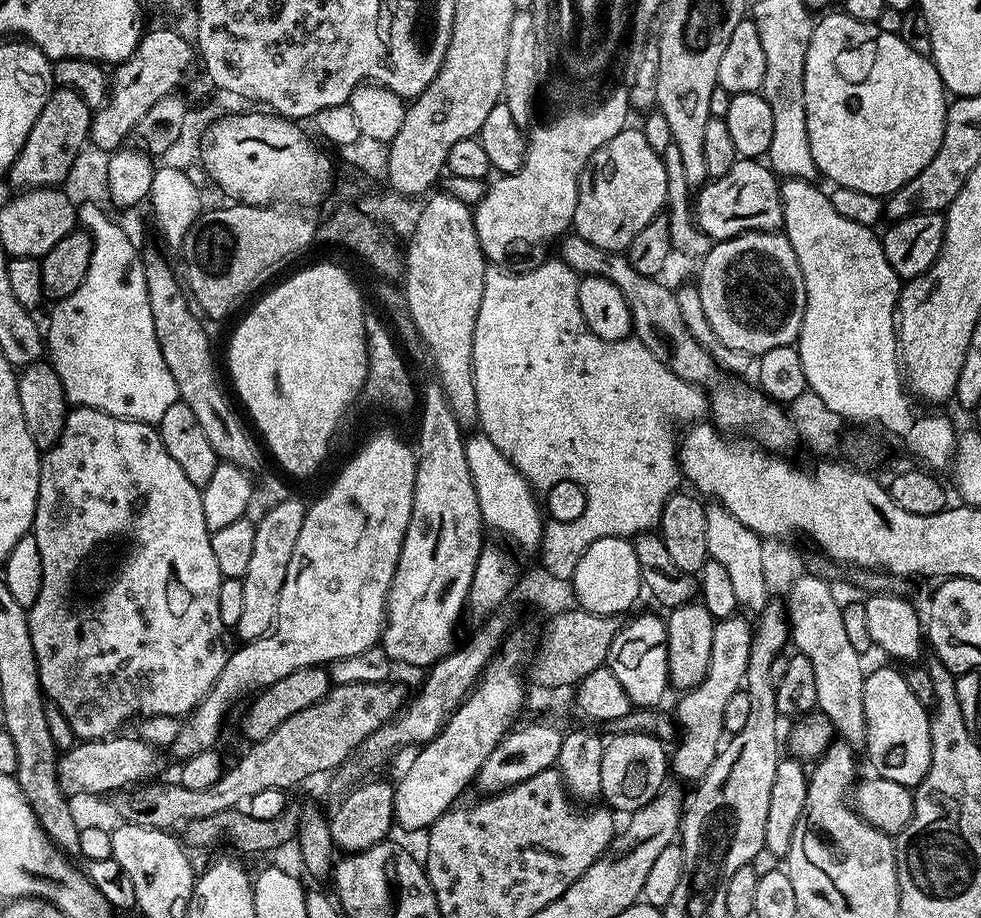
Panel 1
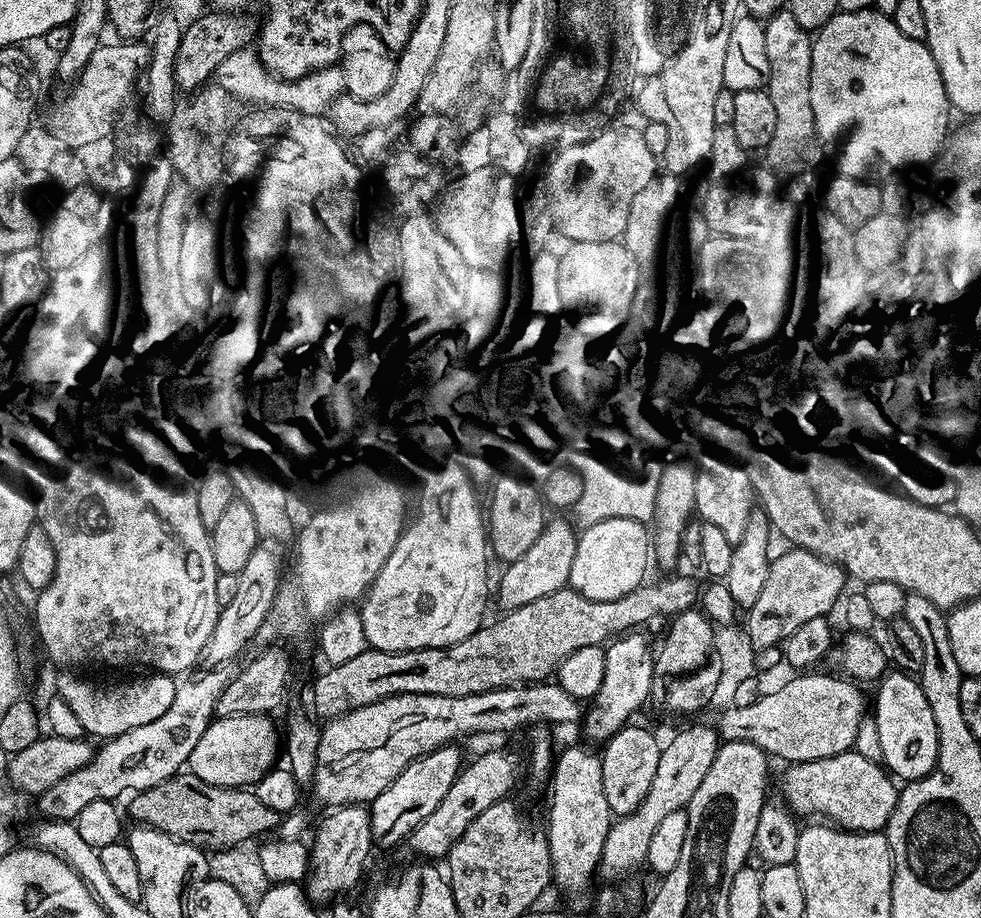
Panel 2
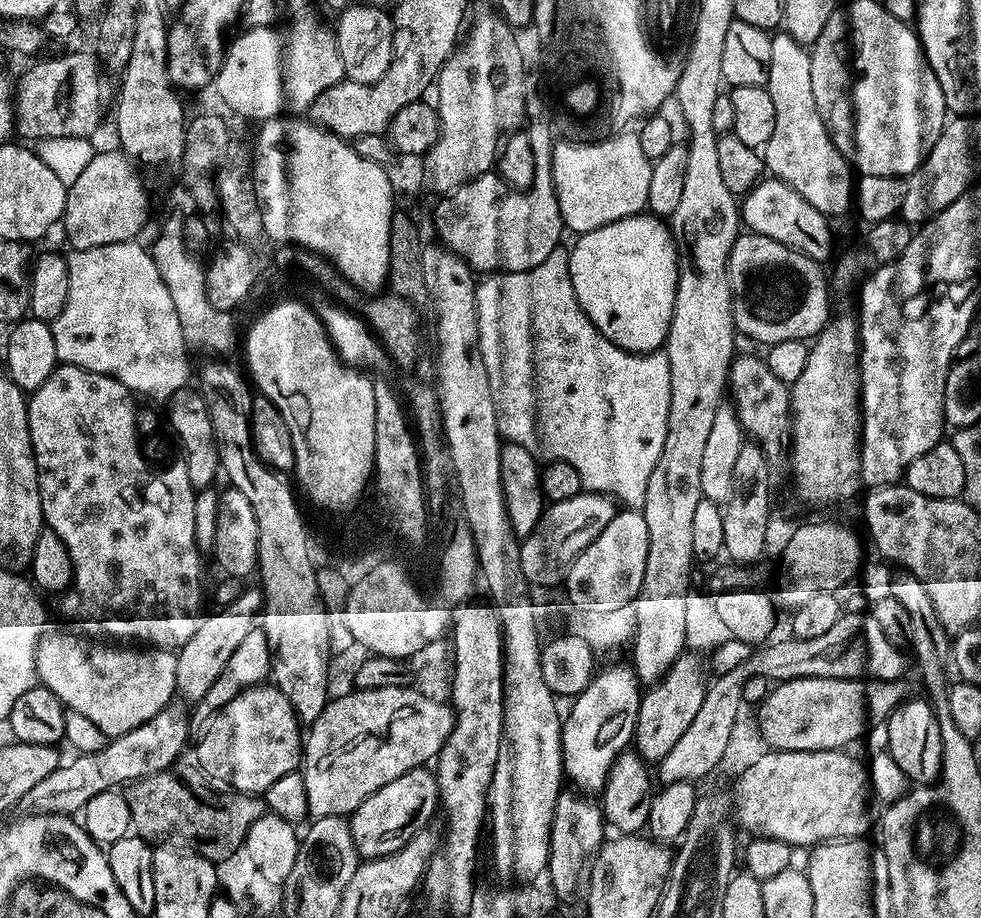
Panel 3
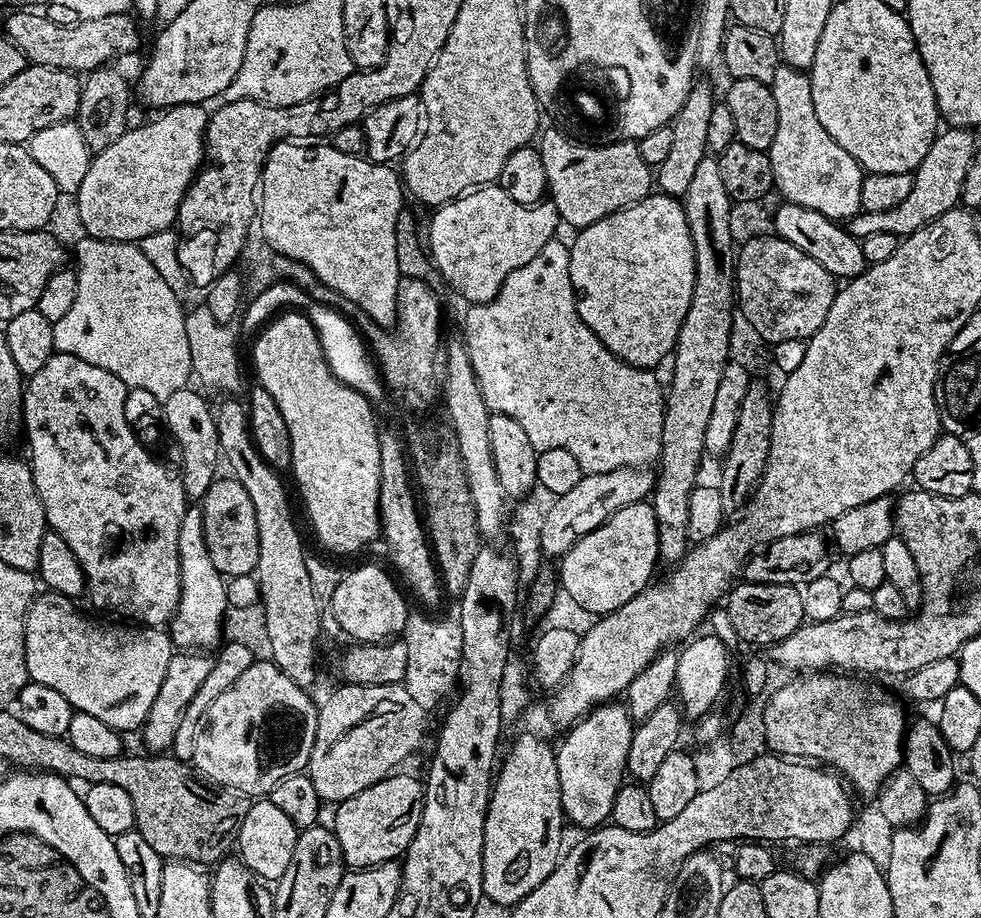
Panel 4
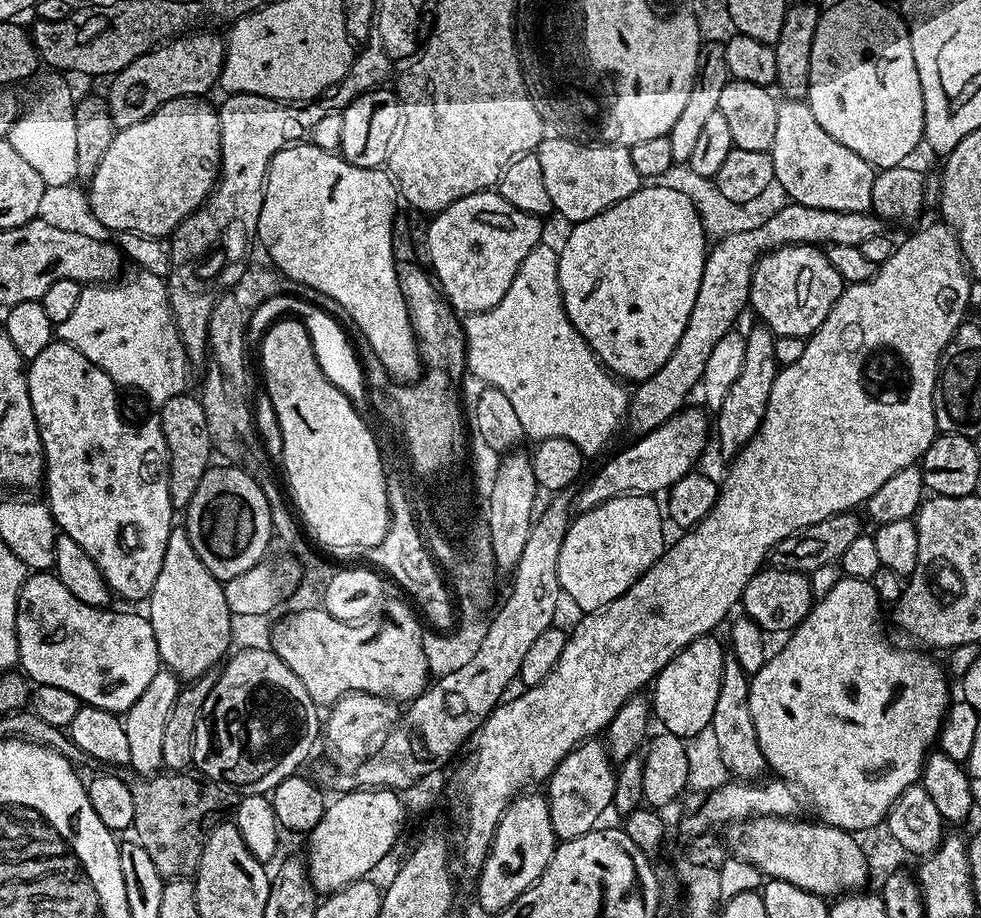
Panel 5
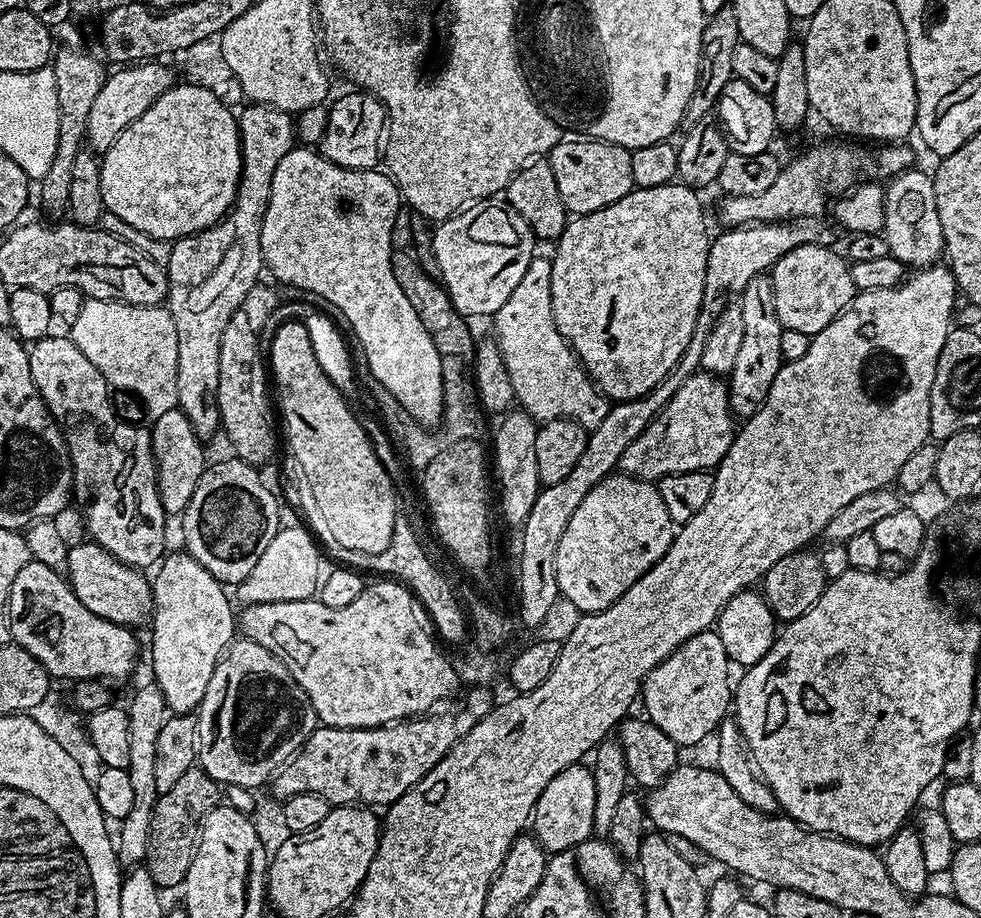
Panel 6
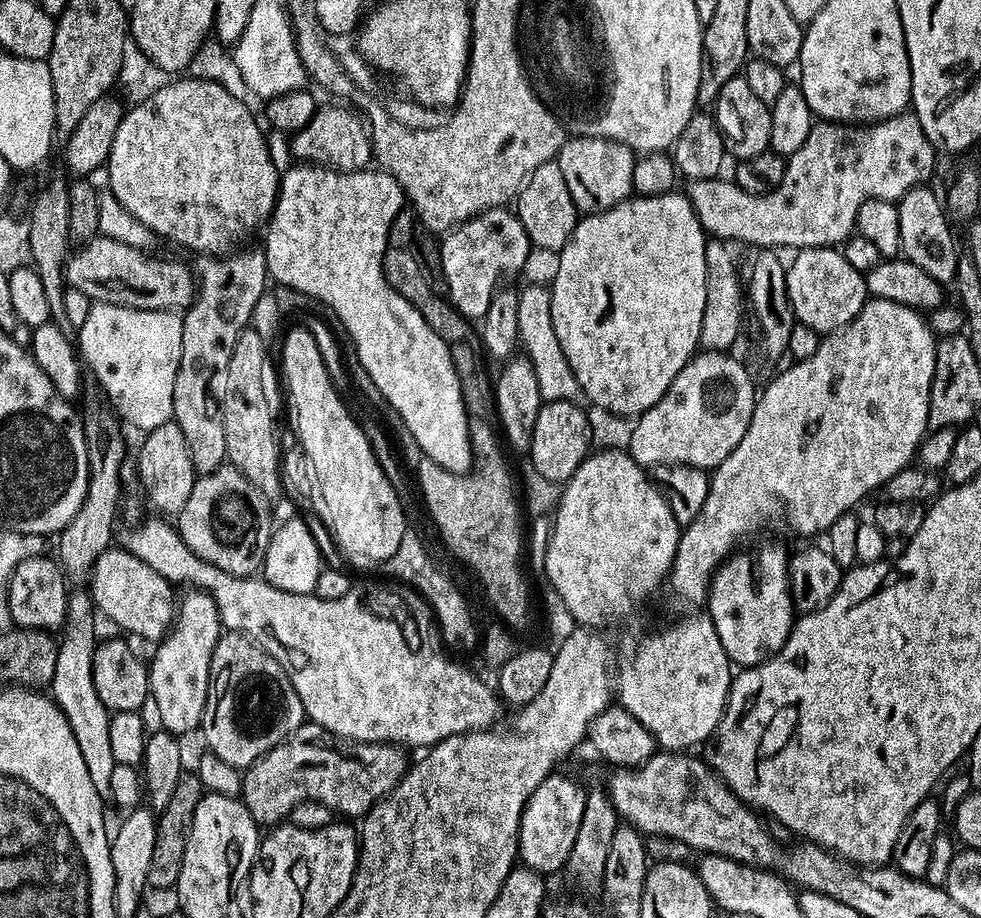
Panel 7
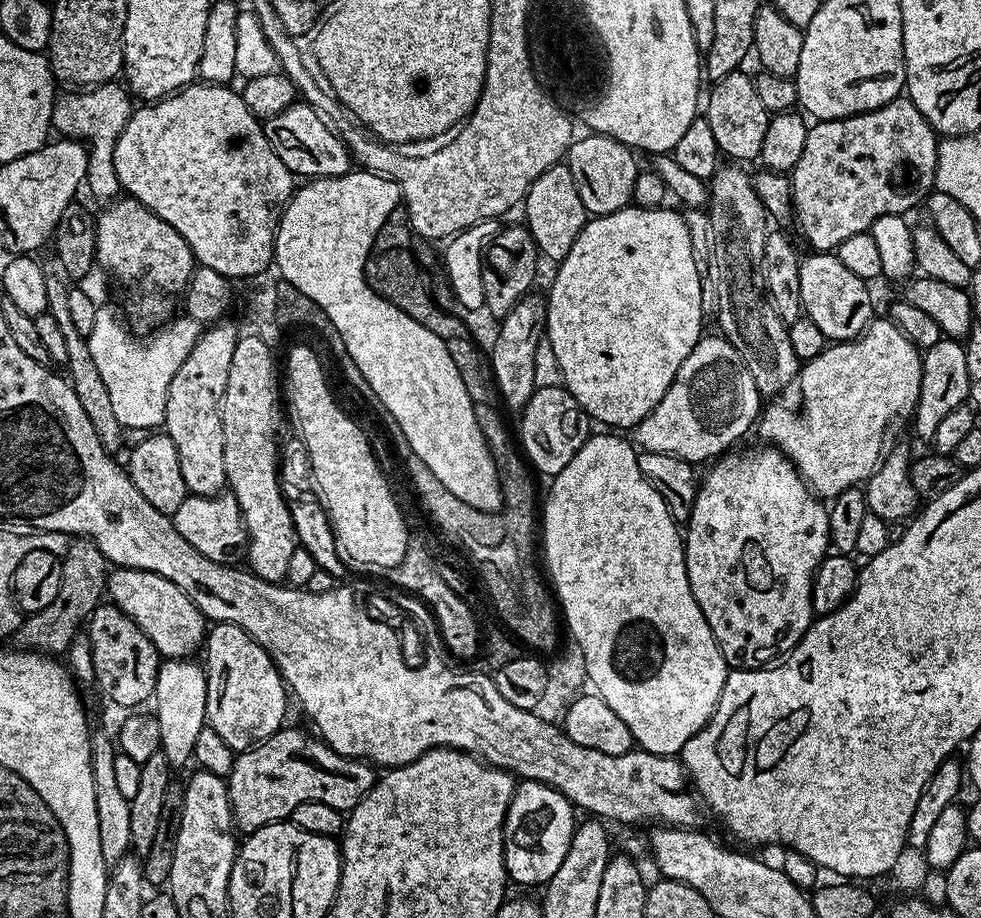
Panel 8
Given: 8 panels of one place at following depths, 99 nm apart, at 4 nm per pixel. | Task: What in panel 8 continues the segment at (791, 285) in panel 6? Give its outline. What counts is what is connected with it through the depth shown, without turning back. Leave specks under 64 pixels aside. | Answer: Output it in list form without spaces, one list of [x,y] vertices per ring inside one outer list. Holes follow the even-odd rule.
[[[808,254],[800,262],[800,306],[803,315],[810,318],[810,322],[818,325],[818,330],[822,330],[825,341],[843,342],[854,340],[864,333],[864,329],[873,323],[872,316],[872,292],[869,285],[858,274],[853,274],[847,266],[842,266],[842,262],[835,254]]]

